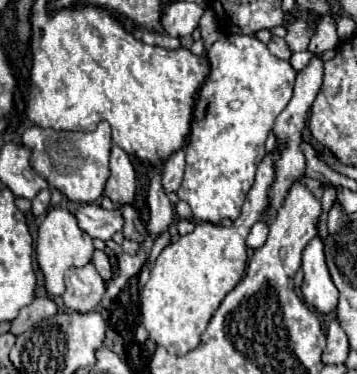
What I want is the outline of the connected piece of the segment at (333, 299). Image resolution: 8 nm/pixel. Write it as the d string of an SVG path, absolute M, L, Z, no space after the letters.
M319 236L305 246L301 268L305 274L301 284L305 302L319 312L333 312L337 306L337 288L329 276L323 256L323 240Z

